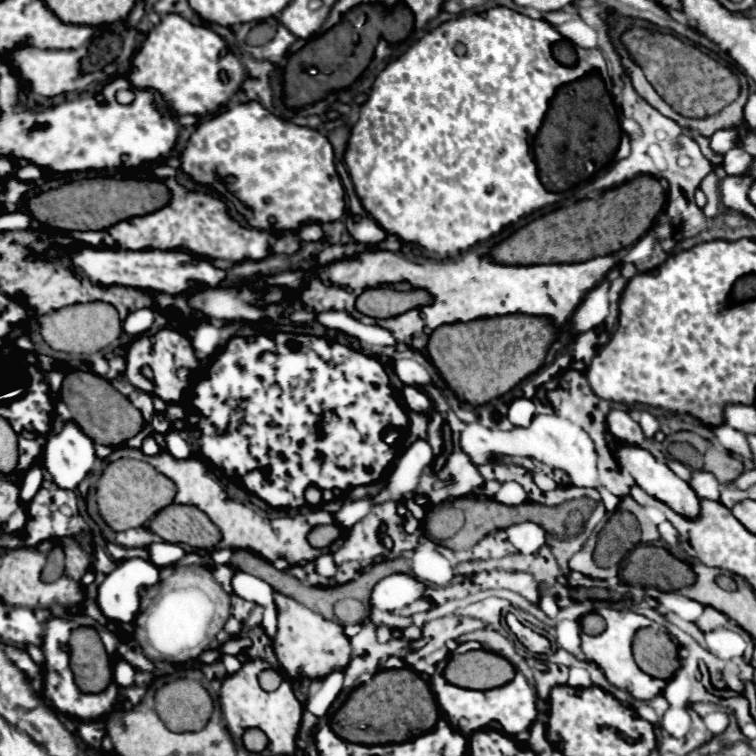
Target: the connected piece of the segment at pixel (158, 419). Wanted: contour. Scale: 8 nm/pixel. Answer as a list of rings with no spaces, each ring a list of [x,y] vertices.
[[[156,413],[156,415],[152,417],[150,425],[152,425],[152,429],[158,431],[158,433],[168,433],[168,431],[170,431],[170,421],[168,421],[166,413]]]

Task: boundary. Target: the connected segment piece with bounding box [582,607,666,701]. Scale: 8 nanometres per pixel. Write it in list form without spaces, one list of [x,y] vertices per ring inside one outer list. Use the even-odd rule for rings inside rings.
[[[610,607],[598,609],[598,613],[606,619],[606,631],[596,637],[582,635],[584,655],[602,669],[602,673],[614,687],[628,691],[634,699],[648,701],[648,699],[654,699],[656,695],[660,695],[662,689],[666,687],[666,681],[654,679],[654,677],[646,675],[644,671],[640,671],[640,667],[634,663],[634,657],[632,657],[632,637],[640,627],[650,625],[650,619],[646,619],[638,613],[632,613],[632,611],[618,611],[618,609],[610,609]]]

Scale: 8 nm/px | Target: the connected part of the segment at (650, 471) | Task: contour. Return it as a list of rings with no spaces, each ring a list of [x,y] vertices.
[[[620,445],[618,451],[616,451],[616,457],[618,457],[620,465],[622,465],[624,469],[628,469],[628,473],[636,479],[636,483],[638,483],[648,495],[652,495],[652,497],[656,497],[658,501],[666,503],[672,511],[680,513],[680,515],[686,517],[686,519],[696,519],[696,517],[700,515],[700,497],[694,493],[694,489],[692,489],[686,481],[682,481],[680,477],[676,477],[676,475],[668,469],[666,463],[656,461],[650,451],[640,449],[640,447]]]

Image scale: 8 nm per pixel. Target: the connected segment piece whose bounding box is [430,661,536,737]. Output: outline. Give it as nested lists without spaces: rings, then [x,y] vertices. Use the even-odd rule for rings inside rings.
[[[446,661],[436,665],[434,675],[430,677],[430,687],[432,687],[432,693],[436,695],[436,701],[438,701],[440,709],[444,711],[446,719],[460,733],[470,735],[470,733],[474,733],[478,729],[496,725],[506,735],[514,737],[514,735],[526,731],[532,725],[532,721],[536,717],[536,703],[534,703],[536,693],[534,693],[534,689],[530,687],[530,683],[526,681],[526,677],[520,671],[516,673],[516,677],[510,683],[506,683],[502,687],[488,689],[488,691],[470,691],[470,689],[460,689],[456,685],[446,683],[446,679],[442,677],[444,667],[446,667]]]

